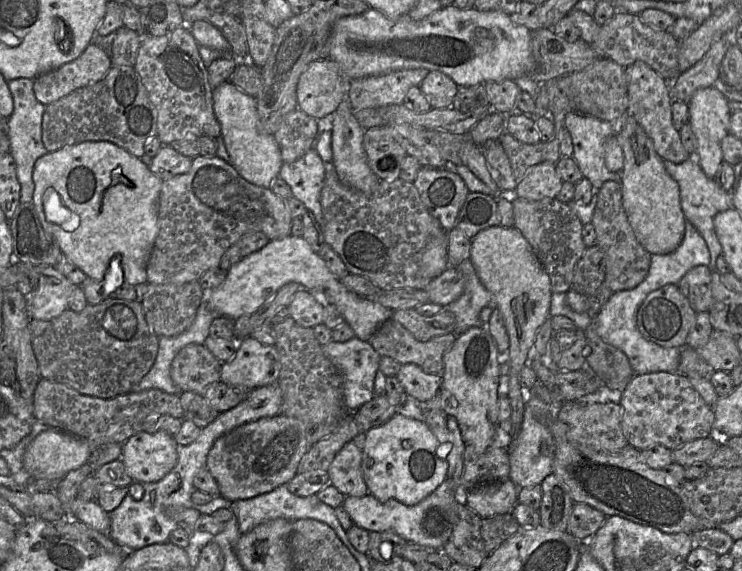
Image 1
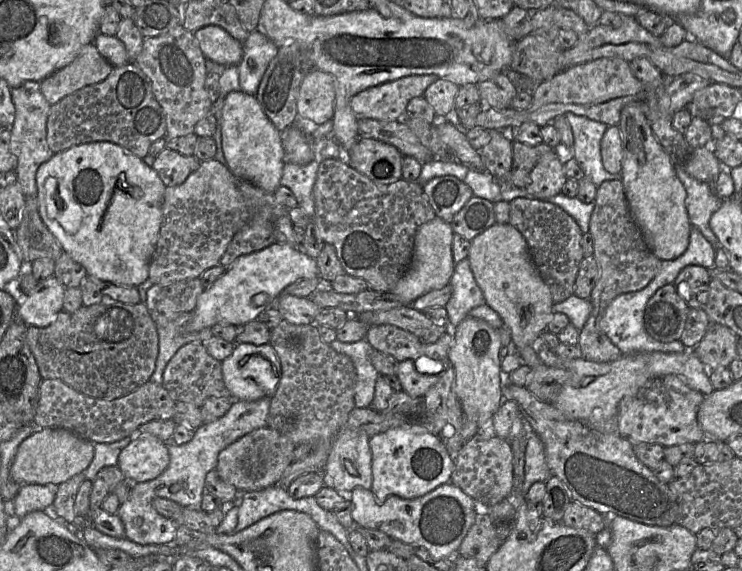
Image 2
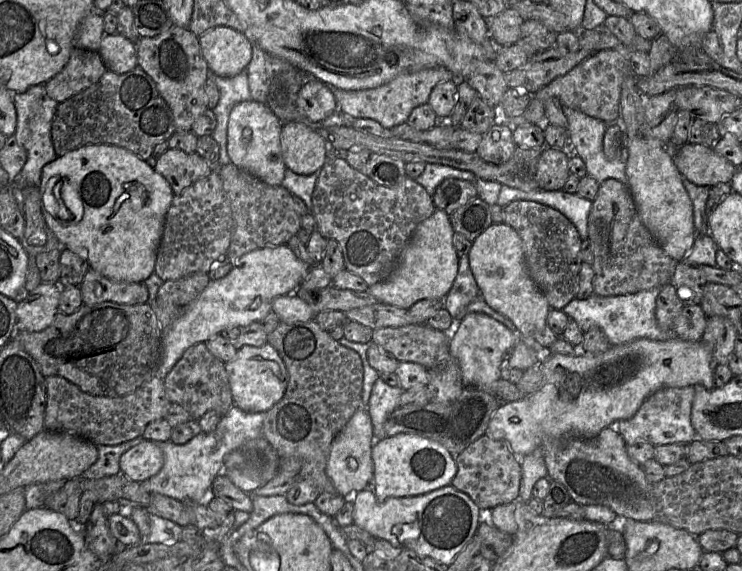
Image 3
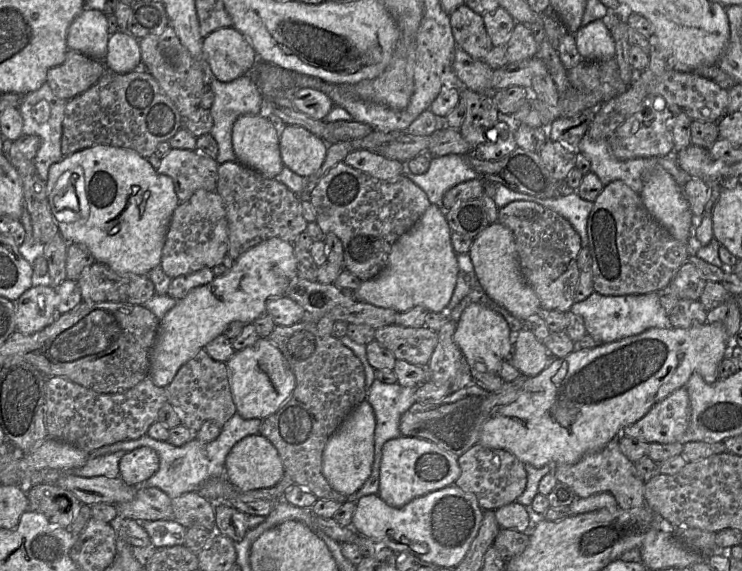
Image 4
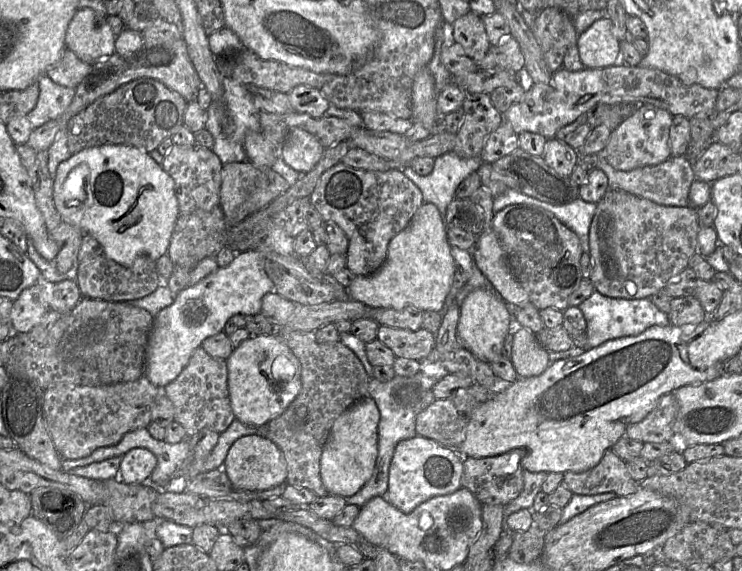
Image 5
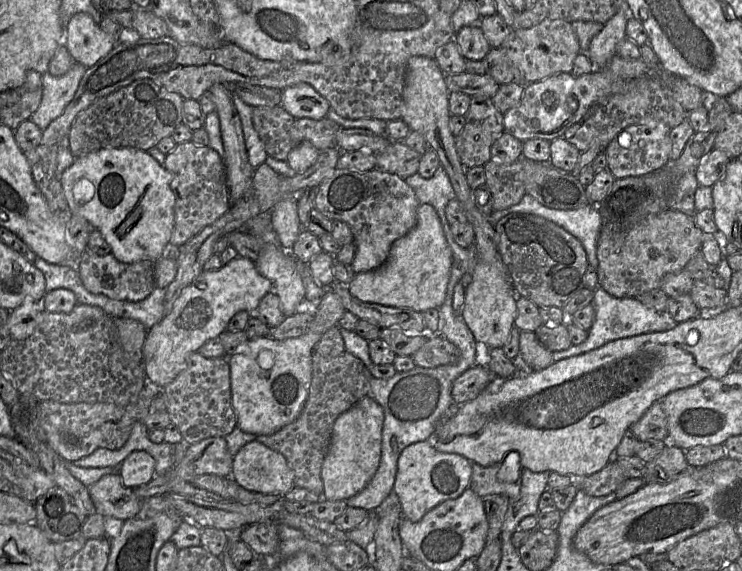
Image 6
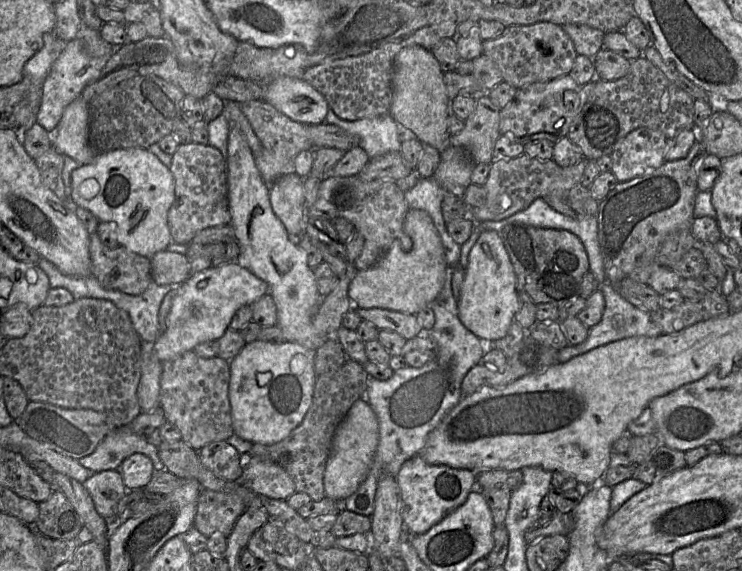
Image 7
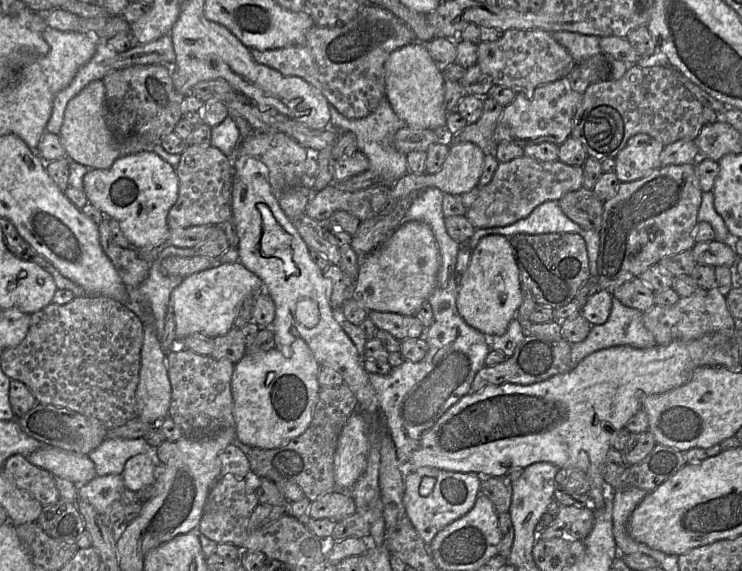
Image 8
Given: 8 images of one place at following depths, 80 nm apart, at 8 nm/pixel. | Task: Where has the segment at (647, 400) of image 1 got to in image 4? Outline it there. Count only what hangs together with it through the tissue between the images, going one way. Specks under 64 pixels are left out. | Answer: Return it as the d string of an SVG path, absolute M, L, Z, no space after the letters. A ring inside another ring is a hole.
M681 387L656 403L641 419L622 430L623 436L647 443L669 444L683 441L690 421L690 400L685 387Z

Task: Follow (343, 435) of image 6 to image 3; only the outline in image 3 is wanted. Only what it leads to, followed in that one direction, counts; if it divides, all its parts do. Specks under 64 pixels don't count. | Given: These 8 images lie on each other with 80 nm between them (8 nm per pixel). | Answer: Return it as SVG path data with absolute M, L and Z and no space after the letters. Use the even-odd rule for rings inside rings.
M360 407L331 444L326 465L326 474L336 491L343 497L350 497L369 487L373 478L373 425L367 407Z

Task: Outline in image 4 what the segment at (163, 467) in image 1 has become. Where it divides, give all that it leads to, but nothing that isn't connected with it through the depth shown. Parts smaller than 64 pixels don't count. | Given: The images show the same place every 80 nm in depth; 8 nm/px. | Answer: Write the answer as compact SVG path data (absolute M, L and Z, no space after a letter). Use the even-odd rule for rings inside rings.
M135 448L121 458L119 477L129 485L142 486L159 469L159 463L159 456L152 448Z

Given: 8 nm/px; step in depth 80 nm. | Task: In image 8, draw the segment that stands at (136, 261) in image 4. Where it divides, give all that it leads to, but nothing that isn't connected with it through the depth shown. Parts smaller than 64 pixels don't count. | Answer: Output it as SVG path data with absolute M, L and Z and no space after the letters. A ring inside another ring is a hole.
M151 150L124 155L109 169L90 169L83 178L89 203L103 215L119 221L121 230L133 248L163 247L169 238L167 216L179 195L176 168Z

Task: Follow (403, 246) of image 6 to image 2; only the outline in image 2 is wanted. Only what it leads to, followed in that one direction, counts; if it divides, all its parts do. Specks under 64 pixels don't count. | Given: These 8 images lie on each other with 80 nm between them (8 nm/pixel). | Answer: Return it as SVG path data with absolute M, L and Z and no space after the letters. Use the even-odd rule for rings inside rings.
M437 216L418 229L411 263L405 274L391 290L391 293L396 295L404 305L411 305L420 296L450 284L456 265L452 254L453 235L451 224Z

